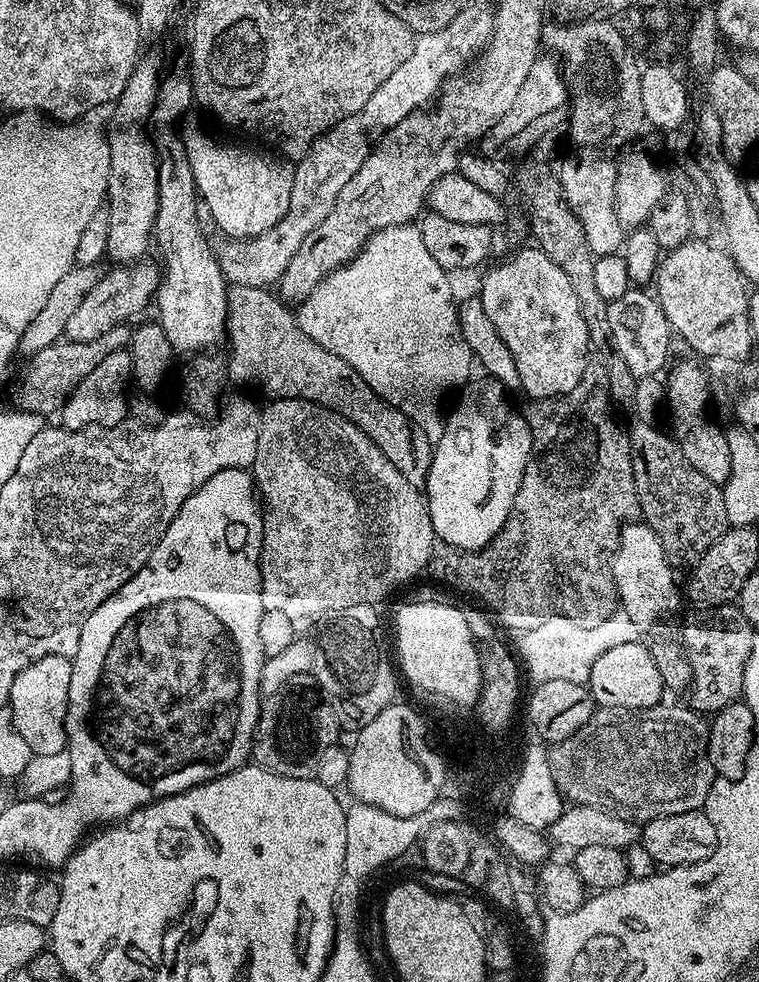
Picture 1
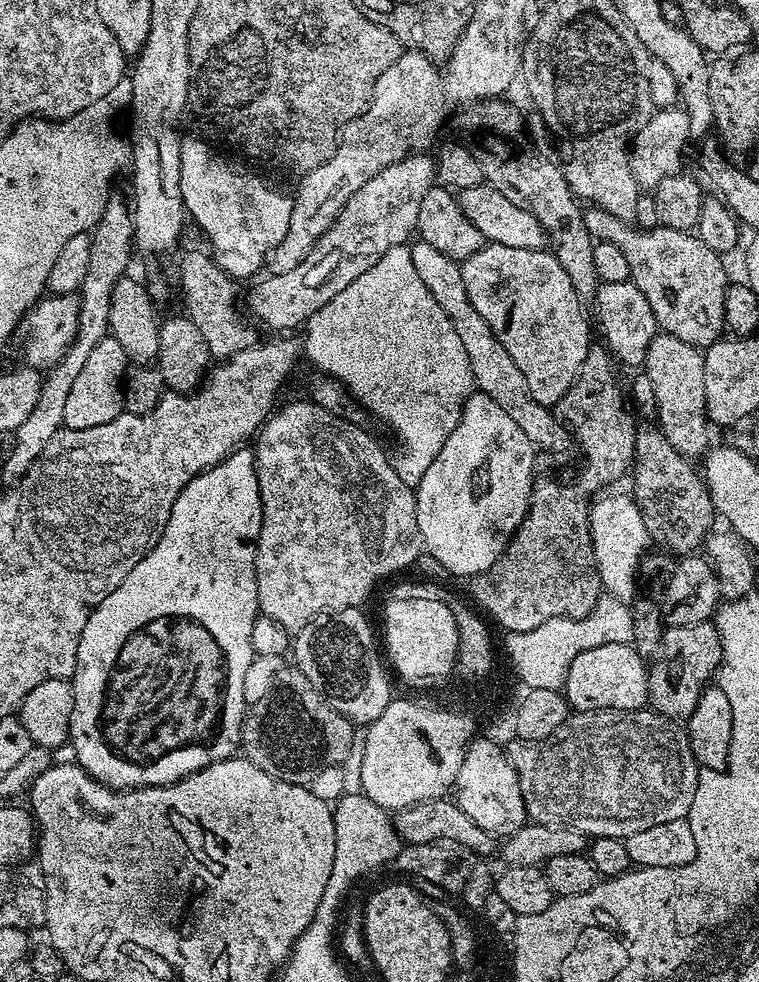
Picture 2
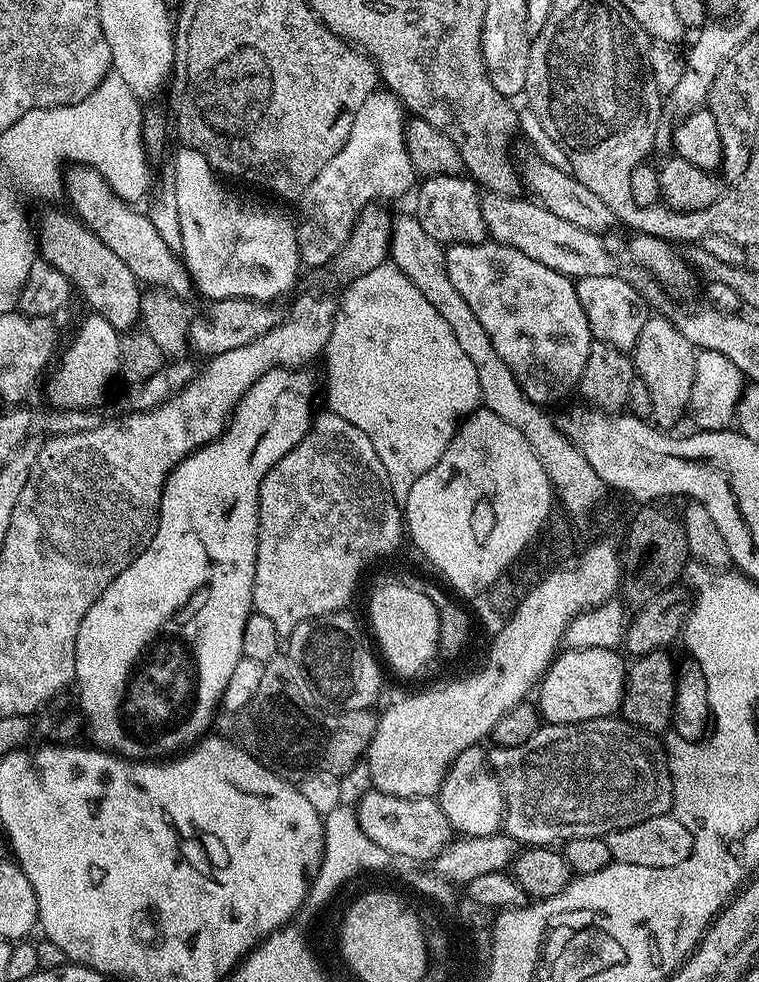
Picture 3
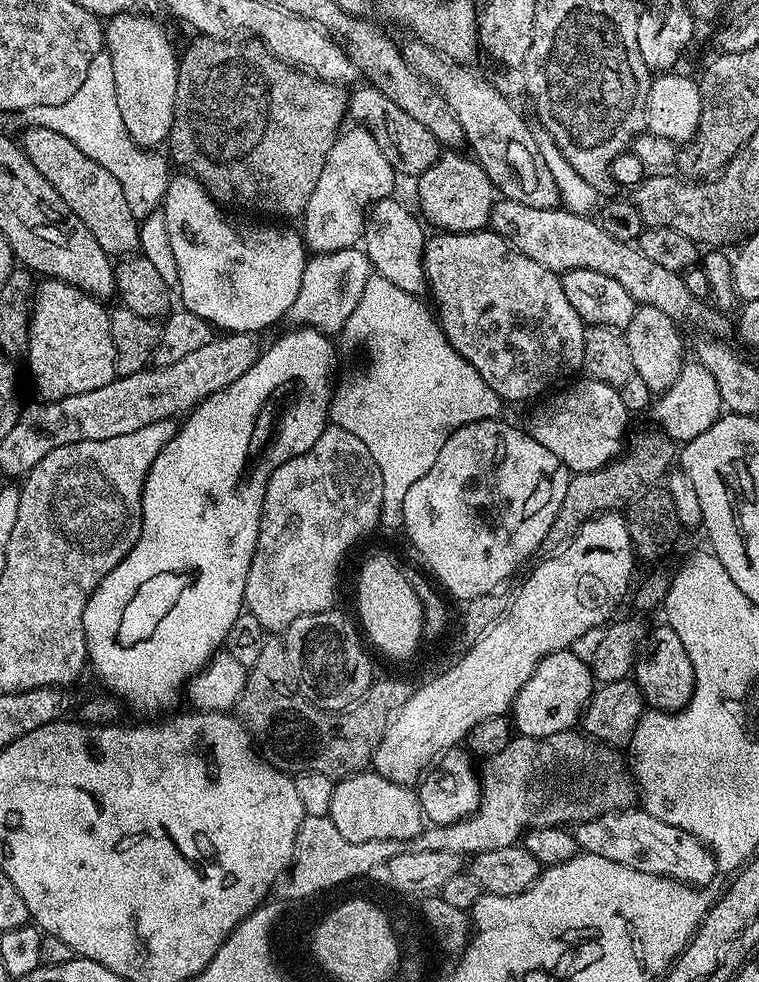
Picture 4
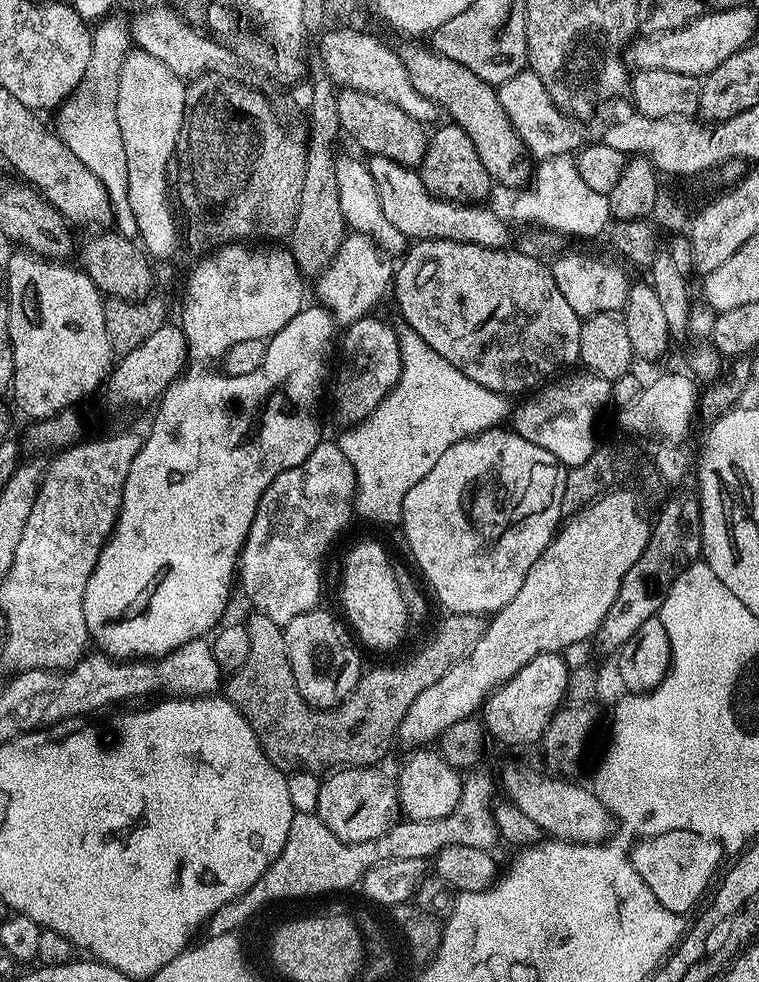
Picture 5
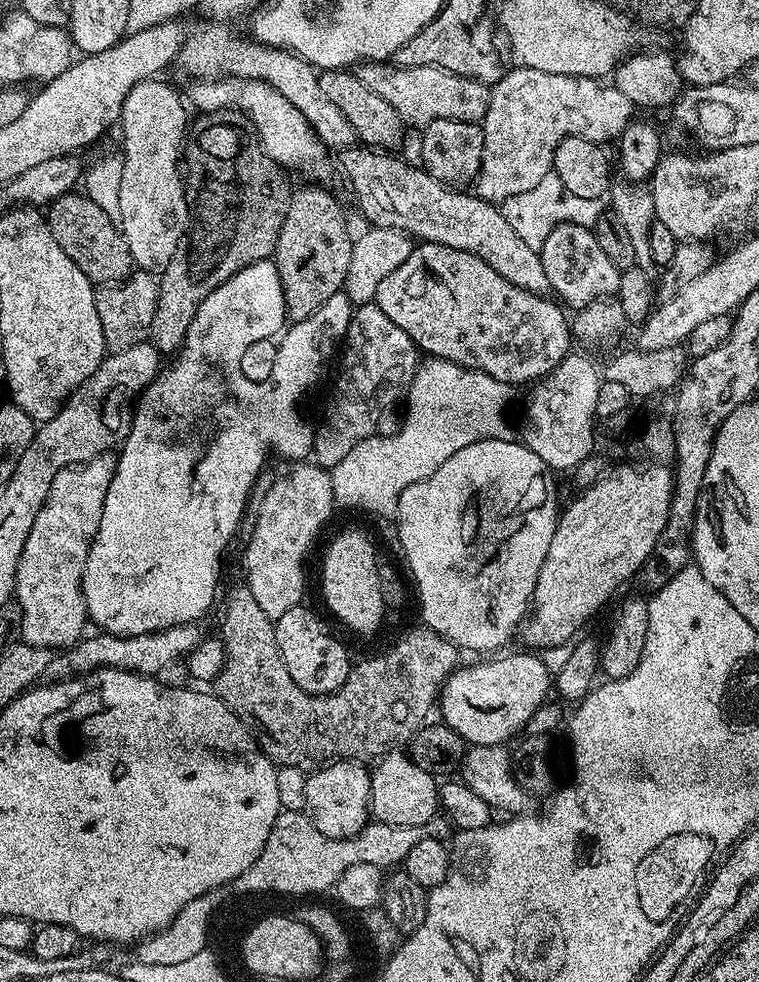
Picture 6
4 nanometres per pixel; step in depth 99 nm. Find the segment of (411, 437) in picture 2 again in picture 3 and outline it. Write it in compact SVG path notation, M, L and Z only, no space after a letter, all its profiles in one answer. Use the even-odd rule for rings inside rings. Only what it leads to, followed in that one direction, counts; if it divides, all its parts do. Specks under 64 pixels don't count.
M385 262L374 266L374 270L370 270L370 274L362 274L345 288L348 289L345 290L344 297L338 300L338 307L335 309L333 318L333 329L330 330L329 341L326 342L322 353L324 376L328 379L328 404L326 404L326 408L327 411L338 414L338 418L346 418L346 422L350 422L352 428L362 430L364 439L370 442L374 454L378 454L378 458L386 470L388 481L392 483L394 498L402 502L410 494L410 486L414 486L414 482L418 482L418 478L422 478L422 474L426 474L426 470L433 468L438 462L438 458L442 458L442 454L448 443L452 441L456 429L481 407L478 377L475 374L474 363L470 362L470 358L458 346L458 341L454 338L454 332L450 330L449 323L422 296L421 290L418 290L406 274L396 268L393 263Z

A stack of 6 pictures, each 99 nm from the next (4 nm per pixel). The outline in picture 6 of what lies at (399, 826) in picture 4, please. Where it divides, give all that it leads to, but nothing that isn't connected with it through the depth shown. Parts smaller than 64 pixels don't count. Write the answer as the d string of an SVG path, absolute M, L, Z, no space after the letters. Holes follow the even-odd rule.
M334 760L315 769L306 784L305 813L326 838L348 840L370 824L372 773L367 763L359 760Z

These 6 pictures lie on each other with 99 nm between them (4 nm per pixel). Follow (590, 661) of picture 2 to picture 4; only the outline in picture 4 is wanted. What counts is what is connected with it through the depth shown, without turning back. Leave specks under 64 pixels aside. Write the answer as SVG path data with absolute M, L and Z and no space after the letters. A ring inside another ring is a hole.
M565 650L555 652L545 658L534 670L534 674L522 686L516 700L510 709L510 720L515 731L521 736L549 736L575 729L581 723L584 709L588 707L588 700L594 695L594 673L589 661L575 656L575 651Z

